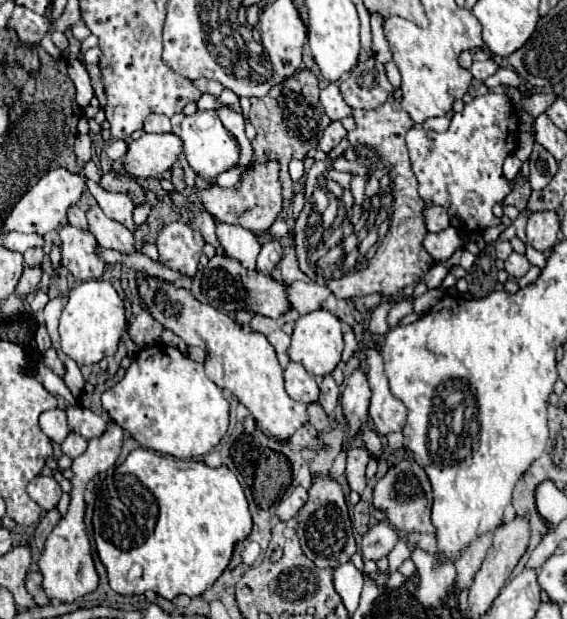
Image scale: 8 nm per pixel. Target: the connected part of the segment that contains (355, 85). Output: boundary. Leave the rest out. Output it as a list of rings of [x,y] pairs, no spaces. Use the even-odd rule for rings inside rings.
[[[365,57],[341,81],[339,89],[345,103],[353,109],[375,109],[389,99],[393,87],[385,75],[383,63]]]

